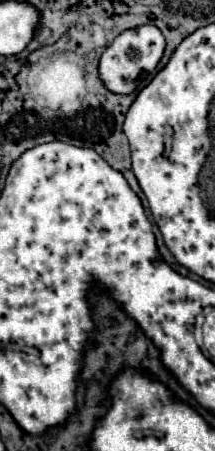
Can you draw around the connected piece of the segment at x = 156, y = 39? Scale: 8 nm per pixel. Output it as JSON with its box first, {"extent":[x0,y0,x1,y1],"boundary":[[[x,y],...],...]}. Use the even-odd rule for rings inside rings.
{"extent":[99,24,165,94],"boundary":[[[145,24],[145,26],[137,26],[121,32],[101,56],[99,74],[103,84],[115,94],[133,92],[141,84],[141,78],[157,68],[157,62],[163,56],[163,50],[165,50],[165,38],[157,26]]]}

